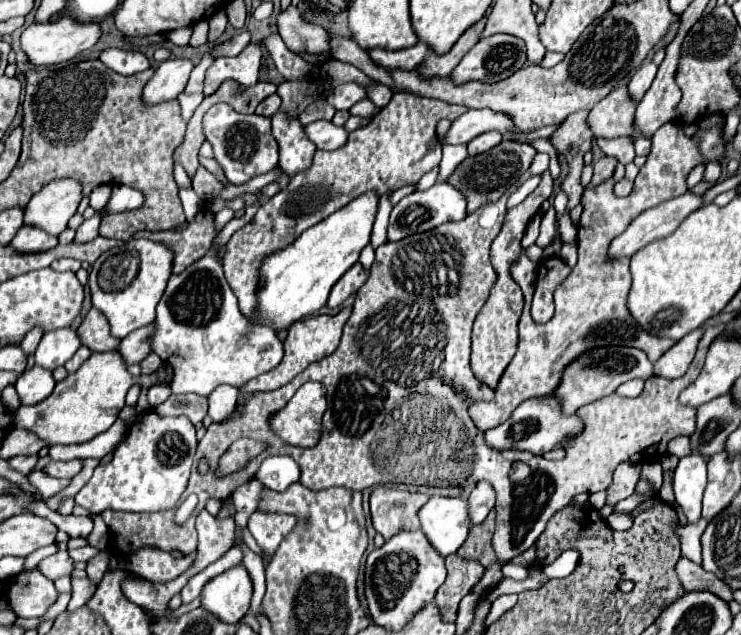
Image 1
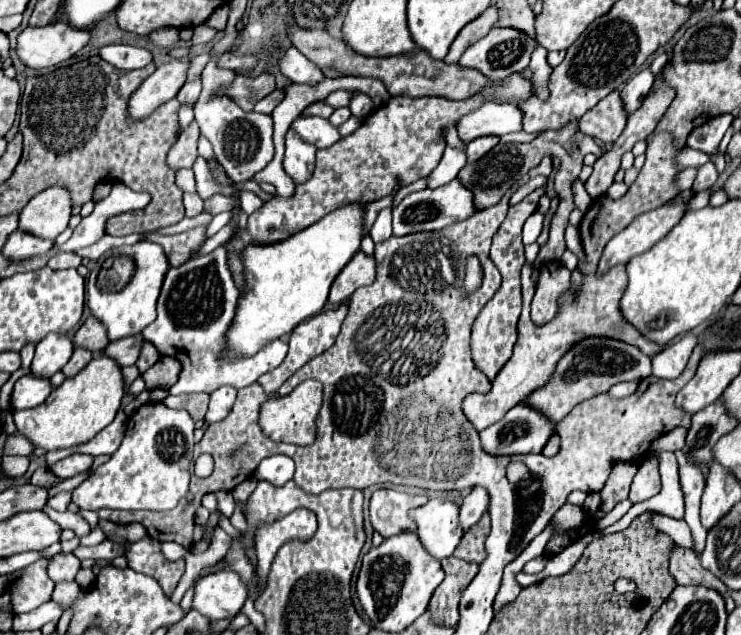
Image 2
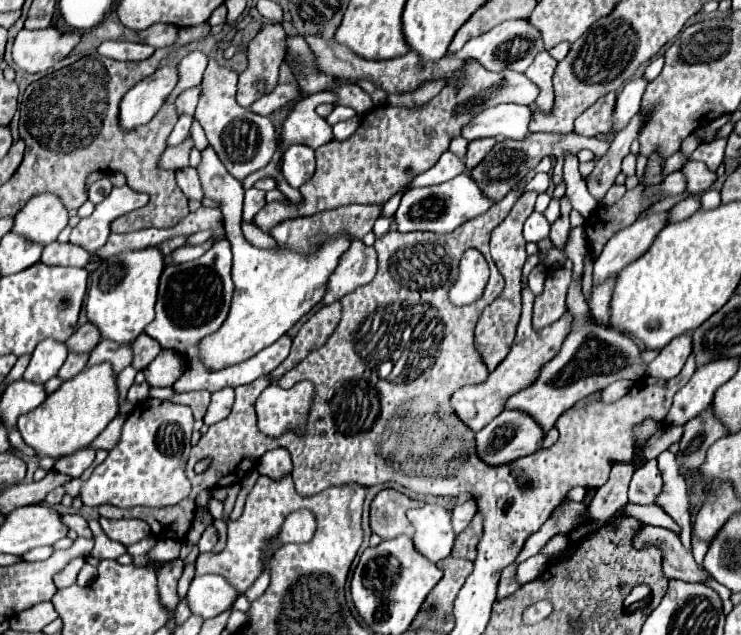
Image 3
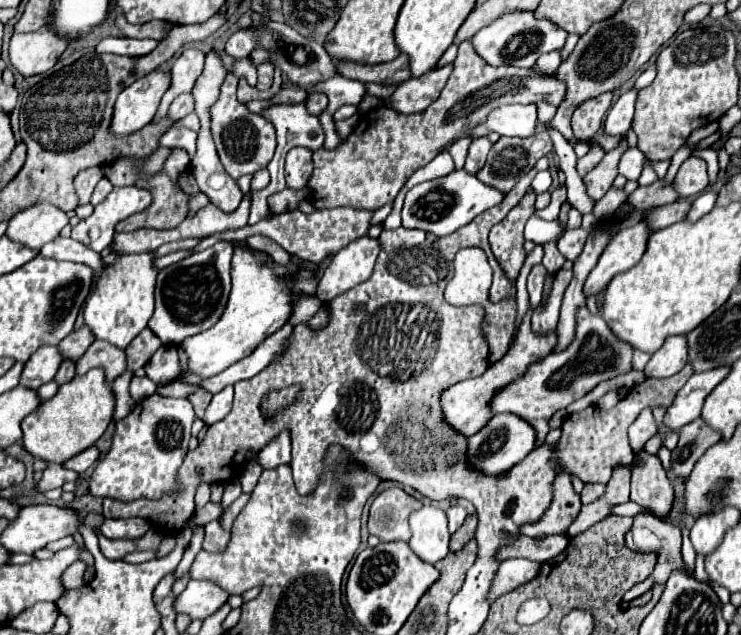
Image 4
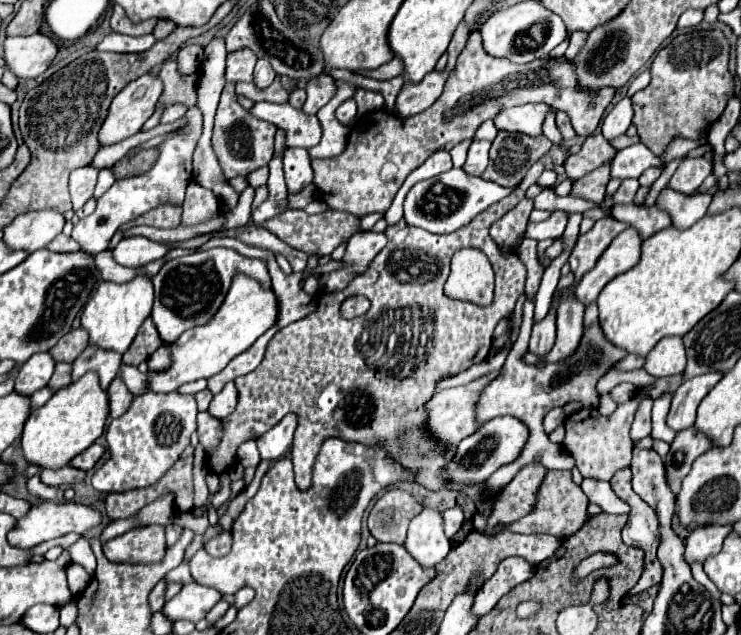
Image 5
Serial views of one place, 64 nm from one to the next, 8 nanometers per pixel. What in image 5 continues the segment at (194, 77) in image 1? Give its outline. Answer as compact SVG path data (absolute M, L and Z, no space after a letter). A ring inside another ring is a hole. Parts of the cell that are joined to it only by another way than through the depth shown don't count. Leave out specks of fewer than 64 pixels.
M172 106L172 108L166 108L164 114L160 116L160 124L172 124L172 122L178 120L186 110L188 110L188 108L184 108L184 106Z

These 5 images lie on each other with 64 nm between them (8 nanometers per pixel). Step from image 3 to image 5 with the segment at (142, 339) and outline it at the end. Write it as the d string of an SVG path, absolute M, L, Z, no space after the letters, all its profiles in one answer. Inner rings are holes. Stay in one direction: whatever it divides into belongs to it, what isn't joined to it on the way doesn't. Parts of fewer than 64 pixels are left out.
M148 316L144 320L144 324L140 326L140 332L136 334L136 340L130 344L128 352L124 352L122 360L124 364L132 364L132 366L138 366L142 360L150 358L150 354L162 344L158 332L156 332L156 326L152 322L152 318Z

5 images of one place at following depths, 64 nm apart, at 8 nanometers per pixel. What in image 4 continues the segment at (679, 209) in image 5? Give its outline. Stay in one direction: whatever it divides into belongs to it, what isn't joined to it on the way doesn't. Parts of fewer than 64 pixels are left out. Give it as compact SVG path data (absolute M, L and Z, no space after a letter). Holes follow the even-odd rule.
M714 190L702 192L700 196L696 196L696 198L692 200L690 210L686 212L686 220L688 220L688 222L700 220L704 214L708 214L708 212L714 208L714 202L716 202L716 192L714 192Z

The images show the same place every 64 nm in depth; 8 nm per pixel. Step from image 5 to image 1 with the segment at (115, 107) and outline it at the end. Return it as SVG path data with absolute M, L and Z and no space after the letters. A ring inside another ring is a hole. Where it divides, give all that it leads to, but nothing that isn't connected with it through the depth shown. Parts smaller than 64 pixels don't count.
M188 58L164 60L142 90L144 104L162 104L174 100L186 86L194 64Z

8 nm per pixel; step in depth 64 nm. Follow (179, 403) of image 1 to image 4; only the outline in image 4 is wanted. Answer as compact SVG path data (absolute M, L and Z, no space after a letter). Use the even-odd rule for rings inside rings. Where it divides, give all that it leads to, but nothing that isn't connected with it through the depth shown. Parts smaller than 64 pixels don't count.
M201 388L198 390L198 392L190 394L190 400L194 402L196 416L198 416L198 418L202 418L202 416L204 416L204 410L208 408L208 404L210 404L210 400L212 400L212 394L210 394L208 390Z

